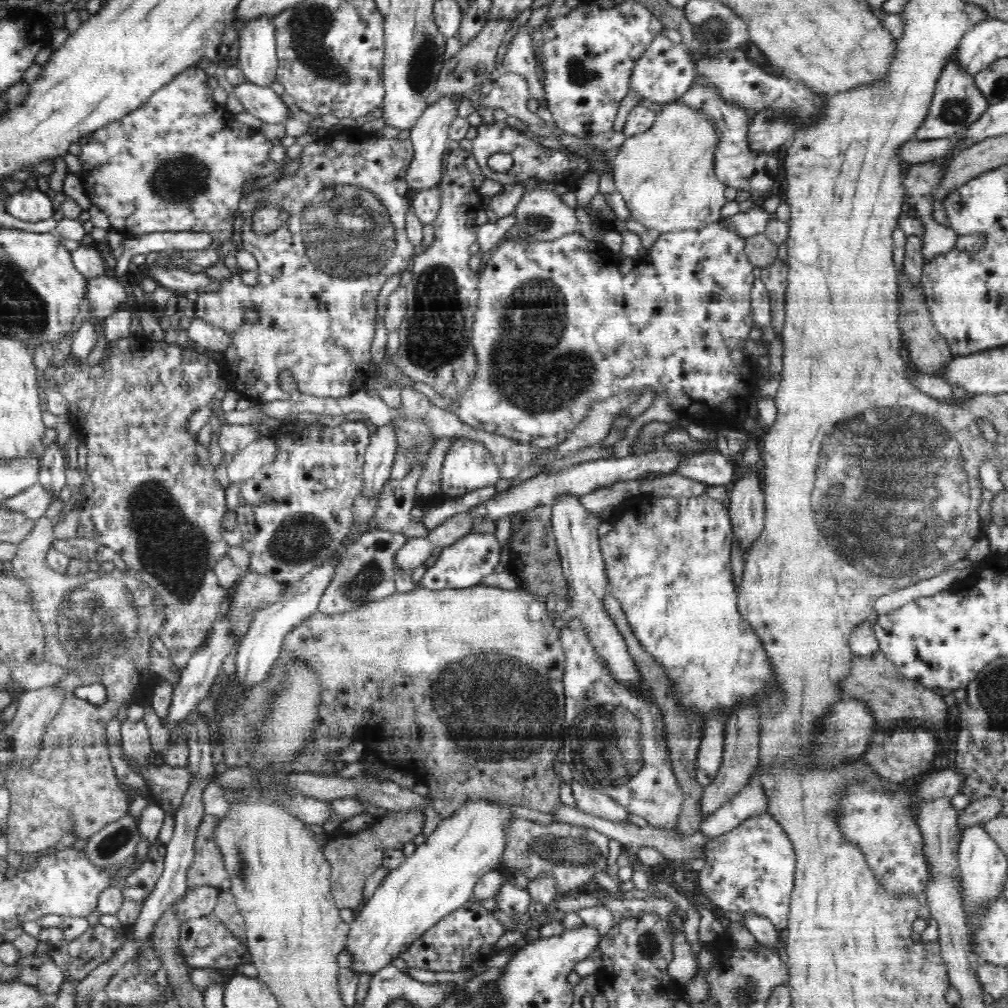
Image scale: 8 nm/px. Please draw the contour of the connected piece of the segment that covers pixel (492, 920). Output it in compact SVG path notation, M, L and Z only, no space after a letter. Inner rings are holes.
M471 899L462 908L450 912L440 922L436 922L426 930L420 938L416 938L406 950L402 950L400 958L408 967L431 970L432 972L458 972L460 970L477 969L486 960L500 955L496 952L499 938L510 931L492 915L492 912Z

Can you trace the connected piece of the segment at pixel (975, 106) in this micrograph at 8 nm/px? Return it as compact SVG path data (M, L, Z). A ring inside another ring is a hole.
M957 54L952 56L952 61L946 61L942 72L939 74L938 84L935 86L935 94L931 100L930 112L921 128L914 134L914 138L921 141L932 141L939 138L948 138L964 131L974 124L988 110L989 104L982 91L976 87L974 79L965 76L957 68Z

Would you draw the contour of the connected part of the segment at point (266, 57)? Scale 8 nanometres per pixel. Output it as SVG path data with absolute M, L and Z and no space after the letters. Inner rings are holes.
M263 16L238 28L240 51L237 67L246 80L268 88L279 68L275 28L271 17Z

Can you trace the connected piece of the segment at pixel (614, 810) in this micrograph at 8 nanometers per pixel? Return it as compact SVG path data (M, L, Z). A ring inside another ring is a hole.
M572 780L571 788L578 809L610 822L629 822L624 806L603 792L575 780Z

